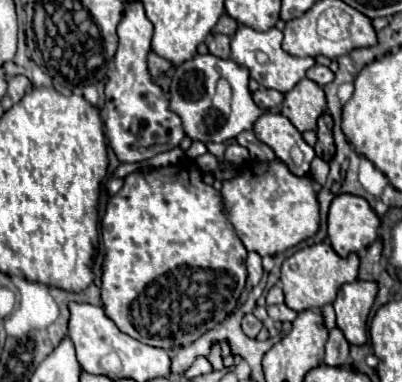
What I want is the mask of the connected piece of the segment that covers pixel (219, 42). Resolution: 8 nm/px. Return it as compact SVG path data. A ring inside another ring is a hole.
M212 34L208 40L208 50L212 56L230 58L230 36L226 34Z

